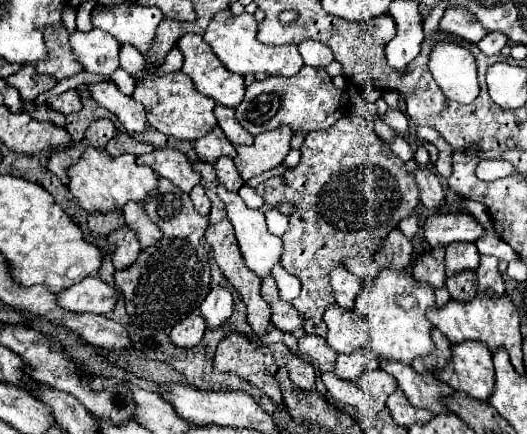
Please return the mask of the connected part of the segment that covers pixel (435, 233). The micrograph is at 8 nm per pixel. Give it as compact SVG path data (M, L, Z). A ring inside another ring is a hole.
M430 214L424 222L424 240L430 248L446 248L452 242L474 242L484 234L472 214Z

